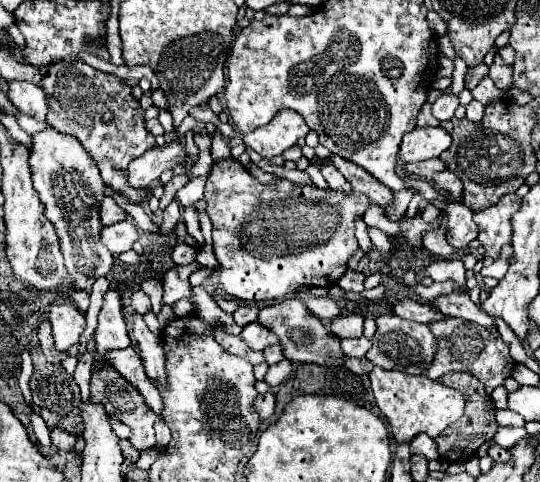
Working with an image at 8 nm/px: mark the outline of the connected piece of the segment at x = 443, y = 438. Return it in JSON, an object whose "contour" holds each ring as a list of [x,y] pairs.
{"contour":[[[445,373],[439,380],[445,383],[447,387],[457,389],[463,397],[465,397],[465,415],[461,417],[461,421],[457,421],[455,425],[449,427],[449,431],[443,431],[435,443],[439,449],[439,457],[453,463],[453,461],[467,461],[475,455],[475,451],[489,439],[493,439],[493,435],[497,433],[499,424],[495,419],[495,407],[487,395],[487,391],[483,389],[481,381],[477,381],[473,375],[469,373]]]}

